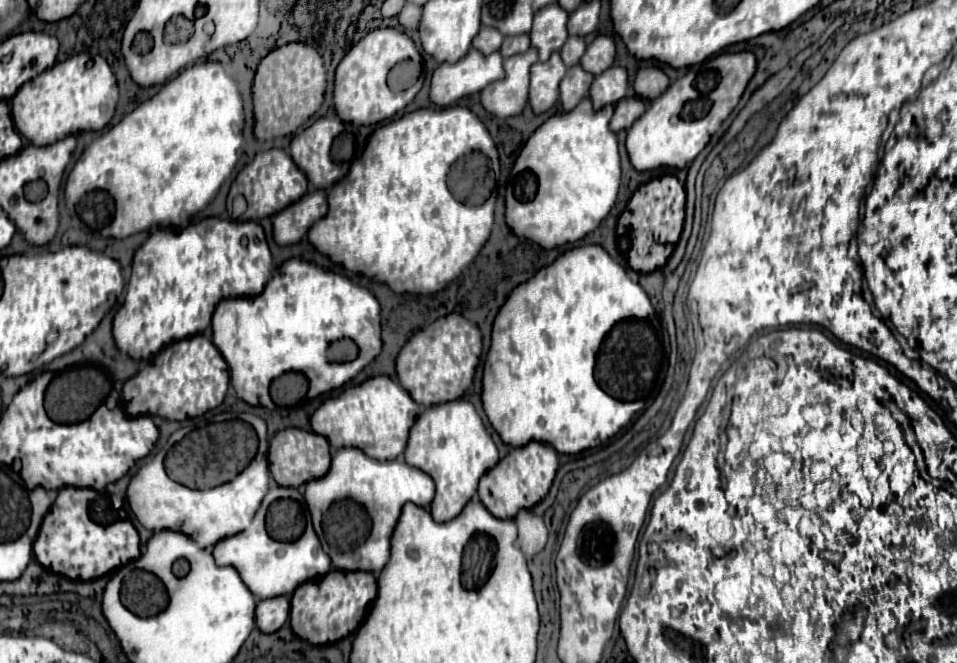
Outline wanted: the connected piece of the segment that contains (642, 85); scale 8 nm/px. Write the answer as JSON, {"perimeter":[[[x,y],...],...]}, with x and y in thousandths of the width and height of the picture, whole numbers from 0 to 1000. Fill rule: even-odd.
{"perimeter":[[[689,103],[668,106],[664,115],[664,124],[661,124],[664,139],[674,151],[682,151],[682,148],[691,145],[697,130],[699,130],[699,118]]]}

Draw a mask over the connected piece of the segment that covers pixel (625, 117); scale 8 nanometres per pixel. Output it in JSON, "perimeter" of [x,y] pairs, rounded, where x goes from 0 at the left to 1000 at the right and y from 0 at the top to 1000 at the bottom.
{"perimeter":[[[651,148],[649,154],[645,154],[643,160],[643,172],[638,178],[636,193],[641,199],[653,196],[657,193],[670,172],[674,169],[674,154],[670,148]]]}

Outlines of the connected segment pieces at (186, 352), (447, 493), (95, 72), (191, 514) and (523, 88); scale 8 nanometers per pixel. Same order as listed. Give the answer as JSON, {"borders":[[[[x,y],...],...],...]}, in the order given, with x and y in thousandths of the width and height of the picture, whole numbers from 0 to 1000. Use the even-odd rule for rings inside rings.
{"borders":[[[[206,504],[181,516],[162,537],[147,561],[129,579],[129,606],[135,627],[168,627],[172,633],[193,633],[227,615],[239,585],[237,546],[214,507]]],[[[473,603],[450,612],[436,630],[423,676],[423,697],[452,721],[457,742],[450,757],[450,778],[455,787],[467,787],[494,751],[501,721],[521,697],[521,682],[496,612],[488,603]]],[[[87,78],[26,124],[26,130],[11,148],[11,172],[22,205],[37,220],[49,220],[80,199],[110,193],[118,178],[122,148],[122,121],[112,90]]],[[[279,667],[277,679],[269,688],[269,697],[262,697],[248,721],[237,730],[218,739],[200,739],[181,727],[170,706],[172,679],[164,682],[158,697],[149,700],[145,712],[137,721],[133,736],[133,754],[143,784],[156,799],[181,799],[197,808],[208,827],[220,827],[229,814],[239,811],[256,799],[264,775],[269,772],[281,730],[281,706],[279,706]],[[152,748],[152,754],[149,754]]],[[[561,75],[528,90],[528,118],[503,136],[503,157],[519,178],[532,178],[546,166],[553,136],[553,103],[561,90]]]]}

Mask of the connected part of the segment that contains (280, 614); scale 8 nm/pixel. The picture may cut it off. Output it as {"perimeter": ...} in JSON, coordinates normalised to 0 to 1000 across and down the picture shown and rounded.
{"perimeter":[[[279,902],[269,911],[266,923],[266,941],[273,953],[285,956],[289,953],[302,932],[302,902]]]}

